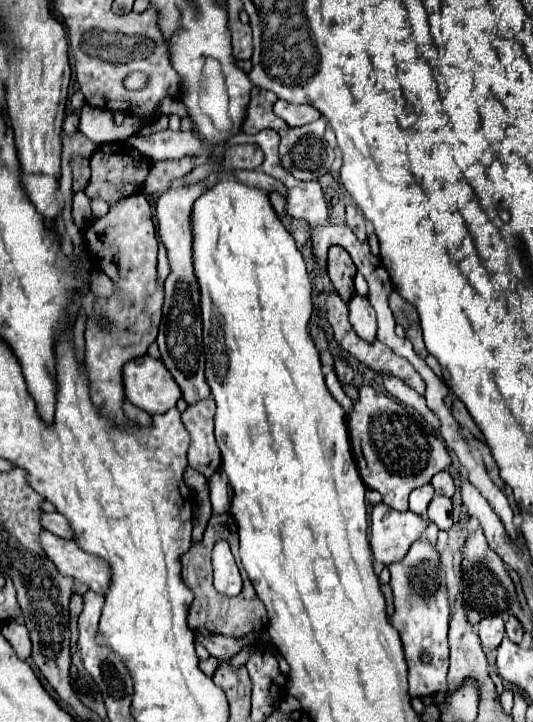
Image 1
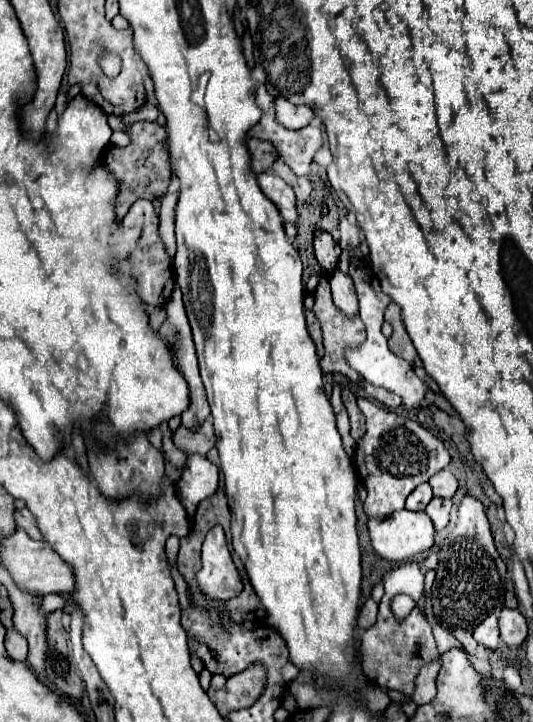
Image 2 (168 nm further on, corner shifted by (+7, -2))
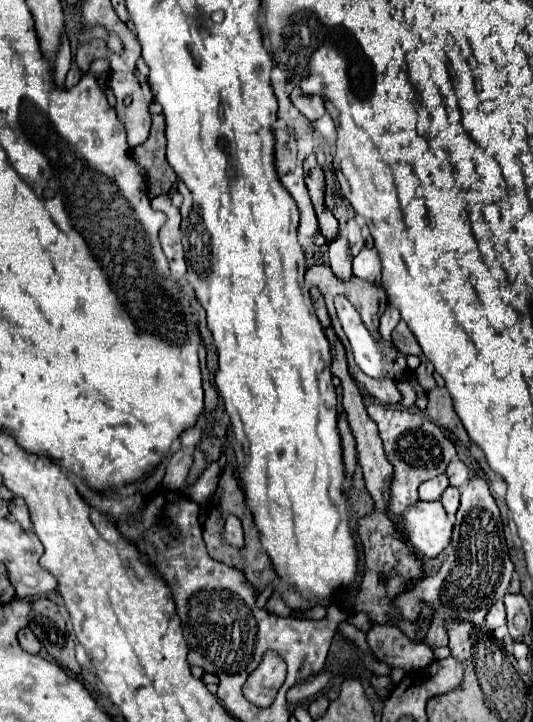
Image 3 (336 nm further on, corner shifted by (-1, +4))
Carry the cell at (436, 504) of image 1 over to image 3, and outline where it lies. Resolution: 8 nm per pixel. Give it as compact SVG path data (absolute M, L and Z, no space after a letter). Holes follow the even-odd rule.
M448 486L448 488L444 490L444 494L442 494L440 502L444 504L444 508L446 508L448 516L454 516L454 514L456 514L456 510L458 510L458 506L460 506L460 490L458 490L458 488L454 488L454 486Z

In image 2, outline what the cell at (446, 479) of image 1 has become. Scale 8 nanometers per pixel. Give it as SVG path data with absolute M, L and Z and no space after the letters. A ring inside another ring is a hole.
M440 470L438 474L434 474L430 478L430 486L432 486L434 496L438 496L438 498L452 498L456 488L458 488L458 482L448 470Z

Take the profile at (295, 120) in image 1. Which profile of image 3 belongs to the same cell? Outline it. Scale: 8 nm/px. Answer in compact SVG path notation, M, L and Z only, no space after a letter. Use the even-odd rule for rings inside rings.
M298 88L292 90L290 102L292 102L308 120L312 120L312 122L318 120L318 118L322 118L322 116L326 114L326 110L324 110L324 100L322 100L320 96L306 96L306 94L302 94Z

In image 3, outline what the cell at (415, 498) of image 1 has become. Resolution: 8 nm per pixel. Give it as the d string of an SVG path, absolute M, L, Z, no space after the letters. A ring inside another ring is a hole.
M440 474L440 476L428 480L428 482L424 482L420 486L420 500L438 500L448 486L450 486L448 476L446 474Z

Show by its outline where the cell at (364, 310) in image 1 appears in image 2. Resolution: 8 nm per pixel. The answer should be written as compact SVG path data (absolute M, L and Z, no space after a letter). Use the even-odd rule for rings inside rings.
M336 270L332 276L330 276L330 286L332 286L332 298L334 298L334 304L340 312L344 312L348 318L352 316L358 316L358 298L356 298L356 292L354 292L354 284L352 284L352 278L342 274L340 270Z

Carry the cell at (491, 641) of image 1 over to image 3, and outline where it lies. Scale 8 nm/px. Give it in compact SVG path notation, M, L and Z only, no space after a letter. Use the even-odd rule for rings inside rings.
M496 600L488 614L486 614L486 630L494 630L498 626L504 626L506 624L506 612L504 612L504 602L502 600Z

